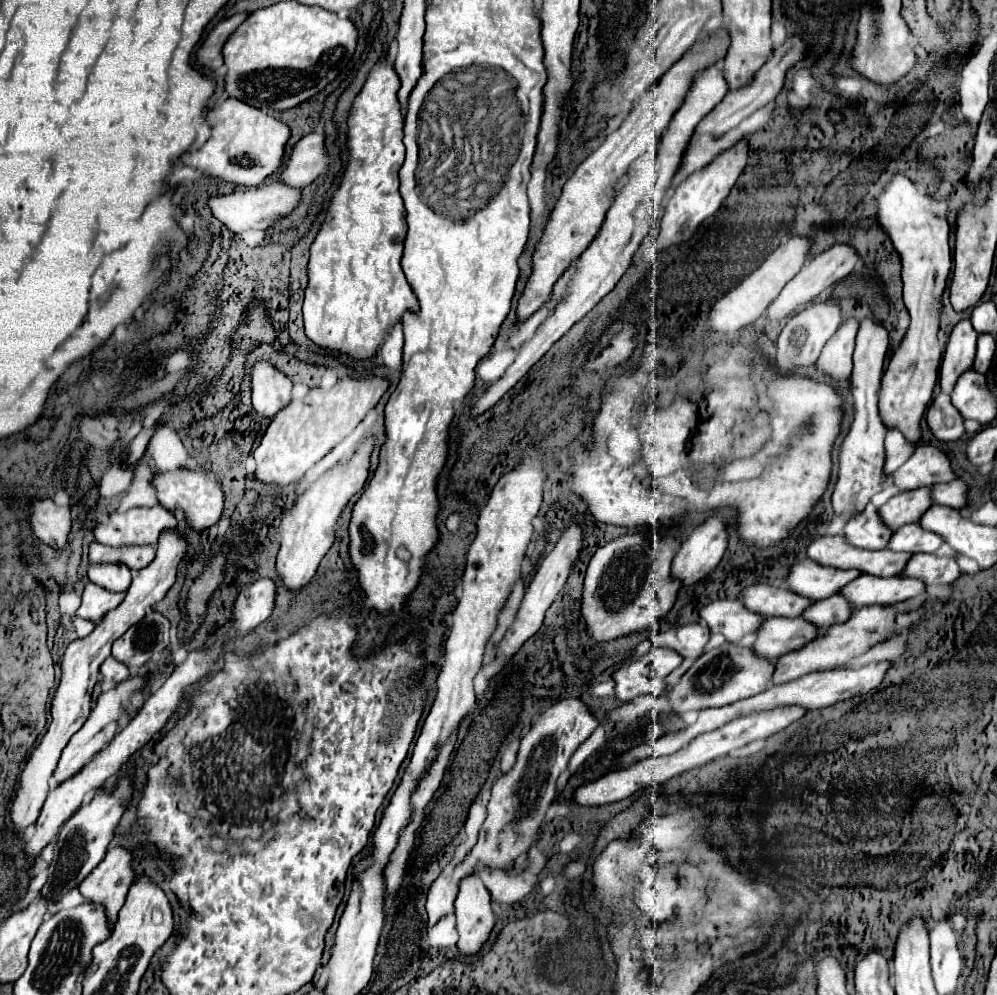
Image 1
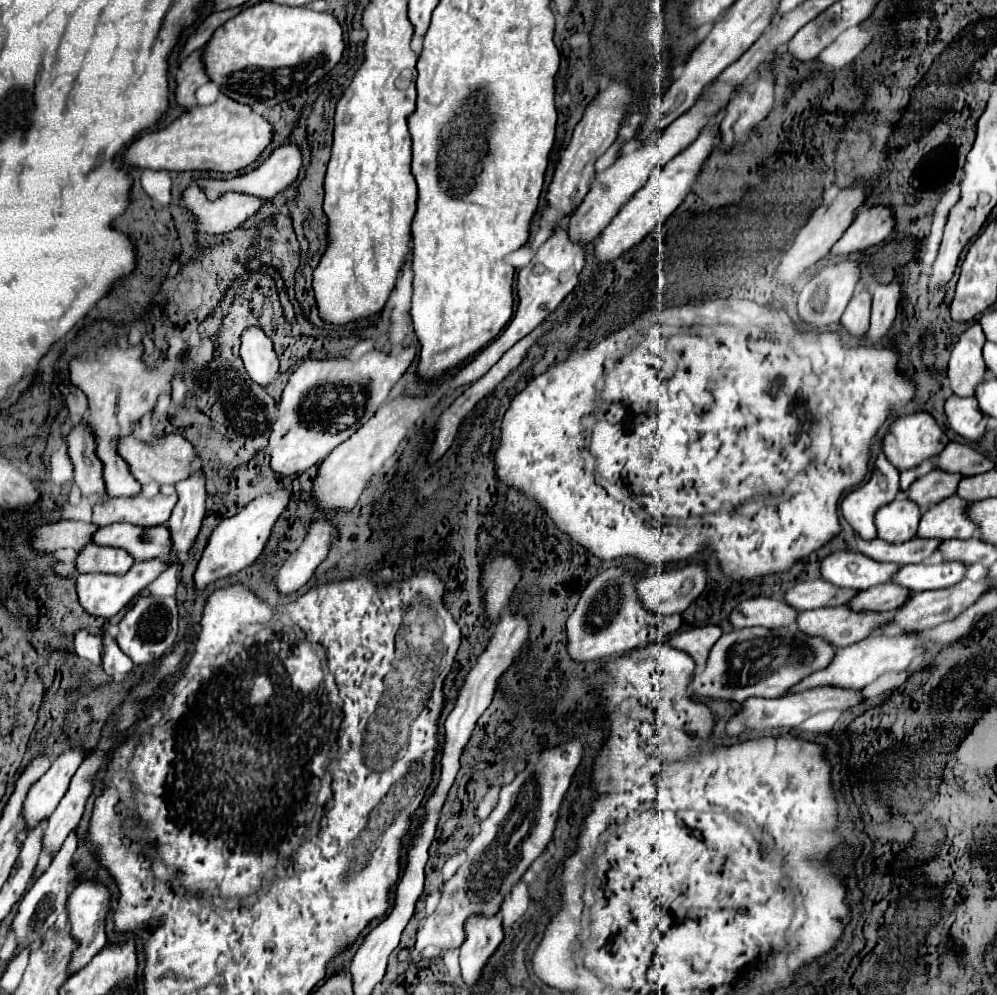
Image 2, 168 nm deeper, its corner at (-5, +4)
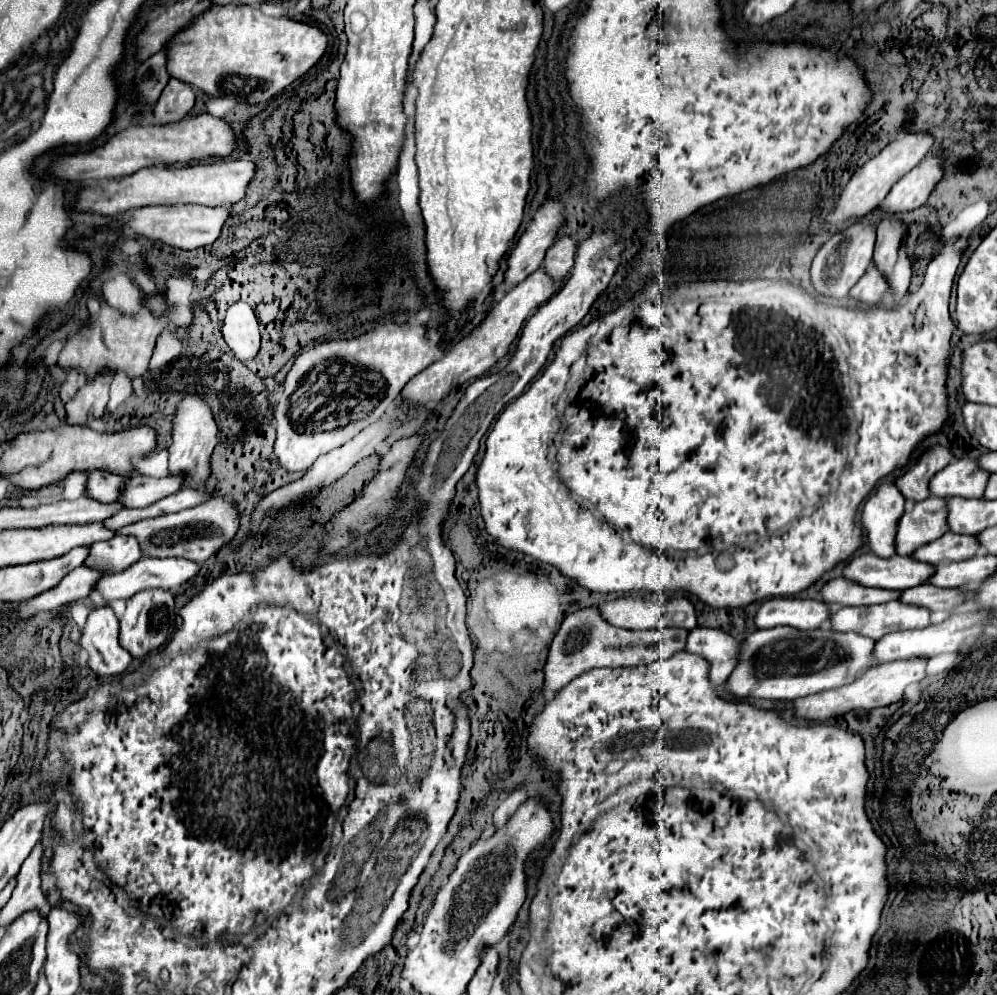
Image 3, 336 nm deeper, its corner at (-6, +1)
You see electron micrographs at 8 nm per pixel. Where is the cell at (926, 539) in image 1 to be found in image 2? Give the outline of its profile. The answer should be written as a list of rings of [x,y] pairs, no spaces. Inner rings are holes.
[[[956,495],[944,499],[934,505],[926,513],[922,513],[916,537],[920,539],[970,539],[976,533],[974,523],[962,515],[962,507],[968,503],[958,499]]]

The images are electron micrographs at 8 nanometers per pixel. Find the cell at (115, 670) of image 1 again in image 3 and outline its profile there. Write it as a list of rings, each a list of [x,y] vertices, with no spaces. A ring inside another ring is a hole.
[[[109,606],[87,616],[79,636],[81,650],[87,652],[87,666],[101,676],[123,674],[131,664],[131,654],[119,644],[119,620]]]

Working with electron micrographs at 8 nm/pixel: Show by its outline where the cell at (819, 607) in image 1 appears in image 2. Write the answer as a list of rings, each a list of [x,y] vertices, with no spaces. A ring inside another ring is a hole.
[[[882,583],[874,585],[862,591],[856,591],[856,595],[846,603],[850,611],[876,611],[876,613],[890,613],[902,599],[906,599],[908,591],[904,587],[898,587],[894,583]]]

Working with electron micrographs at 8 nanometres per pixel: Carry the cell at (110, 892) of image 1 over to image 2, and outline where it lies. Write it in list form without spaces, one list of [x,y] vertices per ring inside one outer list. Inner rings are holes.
[[[88,879],[82,881],[68,899],[68,915],[70,915],[70,931],[72,935],[80,941],[78,951],[74,951],[72,957],[72,973],[82,969],[86,963],[90,963],[90,959],[108,943],[108,921],[110,921],[110,909],[102,909],[102,905],[110,899],[110,891],[104,883],[96,881],[96,879]]]

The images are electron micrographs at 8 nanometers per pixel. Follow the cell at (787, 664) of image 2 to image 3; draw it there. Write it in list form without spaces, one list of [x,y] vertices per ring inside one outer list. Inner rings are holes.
[[[775,626],[757,630],[745,638],[739,652],[739,666],[731,674],[727,688],[741,698],[797,700],[821,690],[839,688],[855,682],[871,668],[875,642],[855,632],[835,630],[797,630],[793,626]]]

